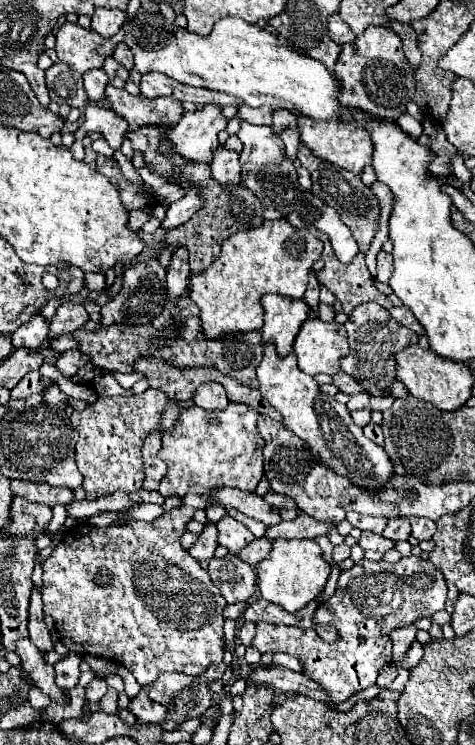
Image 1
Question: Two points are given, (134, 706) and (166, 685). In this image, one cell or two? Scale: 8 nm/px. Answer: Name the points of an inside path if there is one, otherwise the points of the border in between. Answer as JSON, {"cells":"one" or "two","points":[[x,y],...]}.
{"cells":"two","points":[[152,684],[151,689],[149,690],[149,698],[151,698],[151,700],[155,700],[155,702],[160,702],[161,704],[171,706]]}

